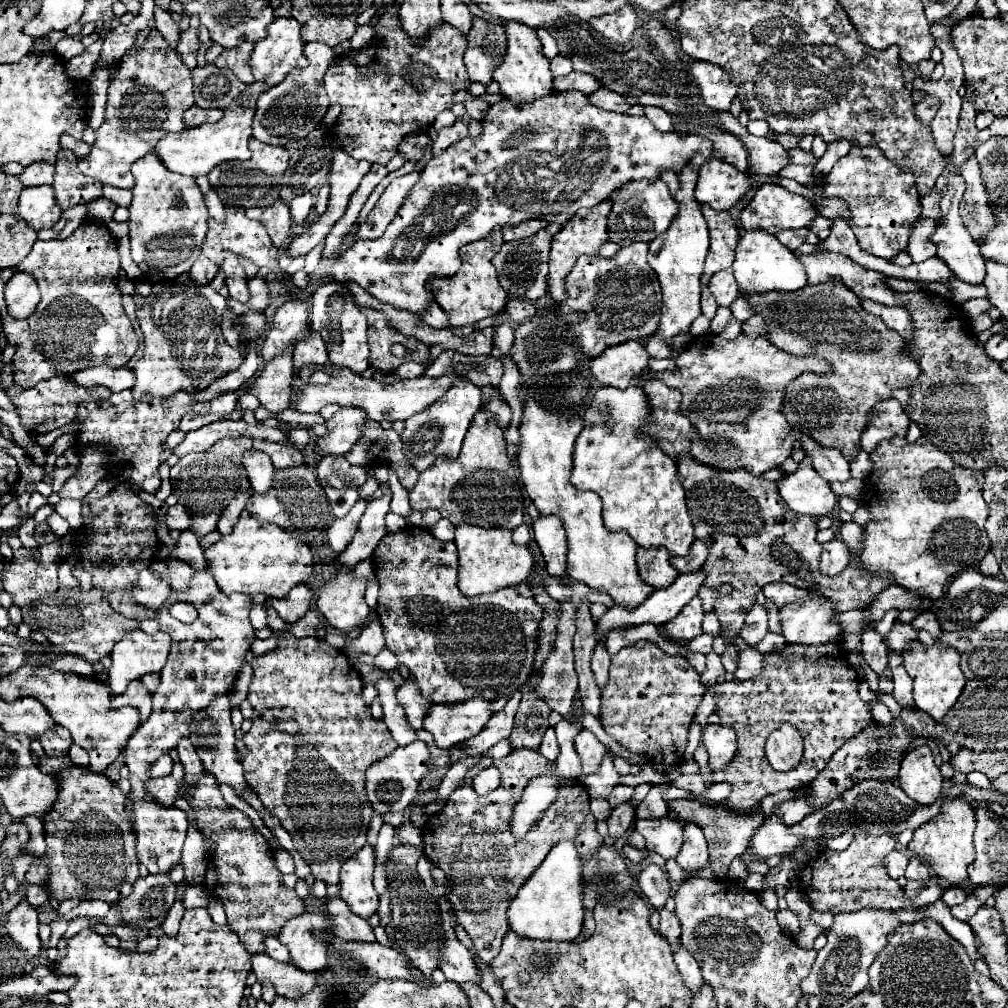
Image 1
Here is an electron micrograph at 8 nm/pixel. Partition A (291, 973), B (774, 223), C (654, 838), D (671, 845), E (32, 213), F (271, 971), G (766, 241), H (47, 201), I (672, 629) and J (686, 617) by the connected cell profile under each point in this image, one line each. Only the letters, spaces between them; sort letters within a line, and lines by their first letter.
A F
B
C D
E H
G
I J

